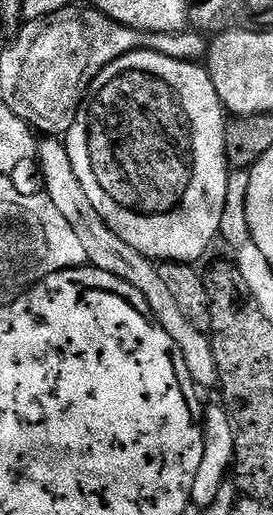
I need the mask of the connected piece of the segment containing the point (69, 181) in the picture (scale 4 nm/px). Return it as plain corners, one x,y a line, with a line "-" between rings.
57,138
42,139
37,145
36,161
41,164
41,180
45,183
44,195
49,196
51,202
55,202
59,214
63,214
71,230
75,230
79,243
87,253
88,263
99,270
107,270
107,274
115,274
115,278
123,278
123,282
135,286
135,290
139,290
139,294
147,298
147,306
151,306
151,314
155,314
157,324
163,326
163,330
167,330
171,342
175,342
179,354
183,354
196,387
201,390
216,389
219,381
212,339
195,326
191,326
191,321
185,317
183,310
179,310
171,290
159,275
158,265
149,257
139,254
135,246
127,246
127,242
123,242
123,238
119,238
119,234
115,234
115,230
111,230
111,226
103,222
99,210
95,210
95,205
87,199
87,193
79,183
79,178
75,178
75,169
71,167
71,158
67,154
64,143

